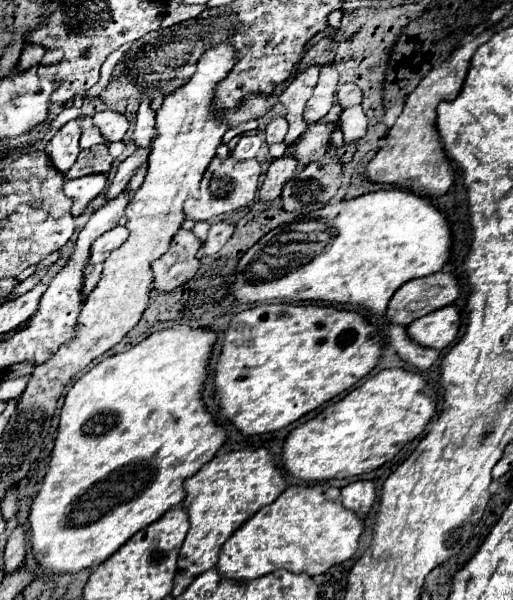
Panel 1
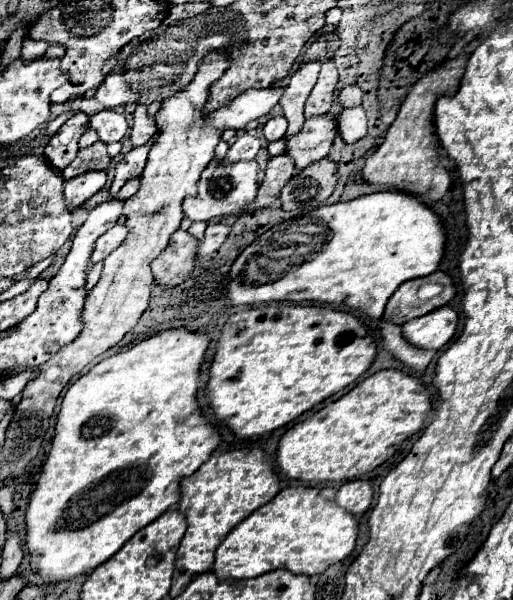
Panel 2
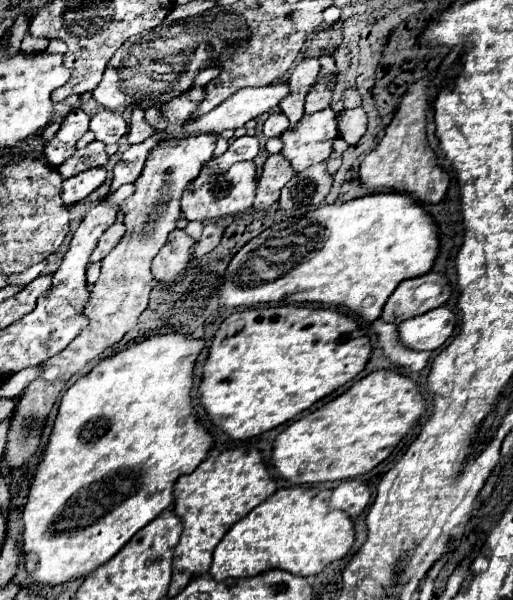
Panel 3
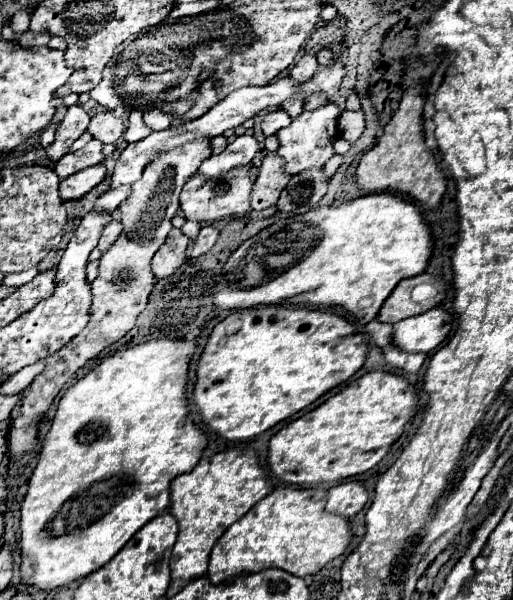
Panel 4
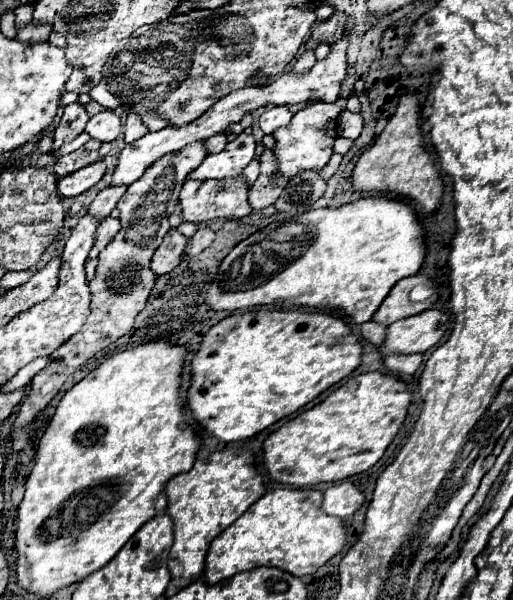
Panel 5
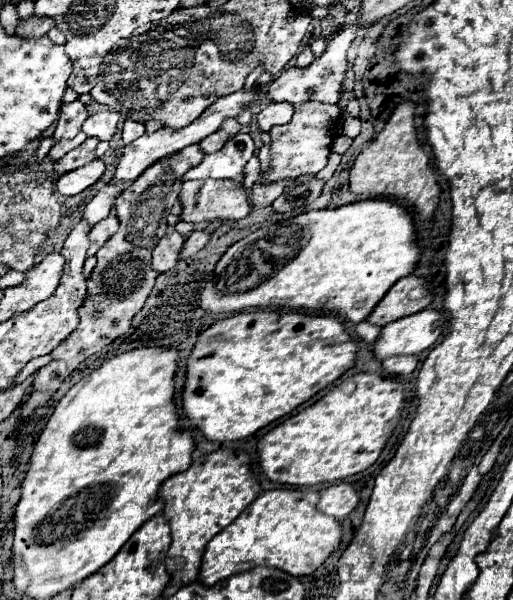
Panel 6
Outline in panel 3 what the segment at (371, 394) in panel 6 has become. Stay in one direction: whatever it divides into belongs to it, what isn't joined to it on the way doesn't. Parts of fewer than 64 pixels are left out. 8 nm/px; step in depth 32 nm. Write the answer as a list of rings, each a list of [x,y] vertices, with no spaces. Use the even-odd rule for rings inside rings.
[[[376,370],[356,380],[346,392],[332,398],[318,410],[286,426],[272,444],[272,466],[280,478],[294,484],[334,482],[334,480],[348,480],[366,474],[376,464],[380,464],[386,456],[390,456],[392,448],[406,436],[410,428],[416,426],[422,414],[424,414],[424,400],[420,388],[410,378],[392,370]]]

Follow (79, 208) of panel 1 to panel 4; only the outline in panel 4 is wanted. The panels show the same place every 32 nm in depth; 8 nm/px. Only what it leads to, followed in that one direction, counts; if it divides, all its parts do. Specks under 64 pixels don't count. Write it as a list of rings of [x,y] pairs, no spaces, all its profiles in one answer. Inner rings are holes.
[[[96,164],[92,168],[84,168],[84,172],[76,172],[76,176],[68,176],[60,180],[60,198],[62,200],[74,200],[84,196],[88,190],[92,190],[96,184],[100,184],[106,176],[106,166]]]

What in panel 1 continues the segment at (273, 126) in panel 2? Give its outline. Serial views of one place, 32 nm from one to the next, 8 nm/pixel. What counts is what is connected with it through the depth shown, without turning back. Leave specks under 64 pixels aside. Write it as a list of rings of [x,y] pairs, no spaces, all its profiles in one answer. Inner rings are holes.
[[[274,118],[268,126],[266,126],[266,142],[274,144],[274,142],[282,142],[284,136],[288,132],[288,122],[286,118]]]

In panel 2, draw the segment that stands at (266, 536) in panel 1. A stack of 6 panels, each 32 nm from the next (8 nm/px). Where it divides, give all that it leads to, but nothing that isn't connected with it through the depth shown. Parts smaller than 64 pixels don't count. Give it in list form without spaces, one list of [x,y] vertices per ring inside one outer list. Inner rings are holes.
[[[290,486],[280,490],[272,502],[244,518],[222,540],[212,566],[216,578],[254,578],[278,568],[312,576],[348,558],[356,544],[358,522],[350,512],[334,504],[334,492],[334,488],[318,486]]]

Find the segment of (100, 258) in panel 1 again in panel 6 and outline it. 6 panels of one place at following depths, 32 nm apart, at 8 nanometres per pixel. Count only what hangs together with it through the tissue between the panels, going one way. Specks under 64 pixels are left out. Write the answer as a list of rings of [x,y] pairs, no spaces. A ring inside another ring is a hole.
[[[114,214],[106,216],[104,220],[100,220],[98,224],[92,226],[90,232],[90,248],[88,248],[88,256],[94,256],[96,250],[118,230],[118,218]]]

